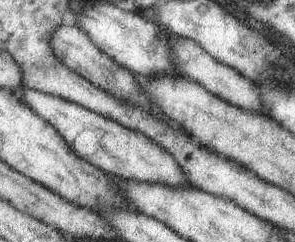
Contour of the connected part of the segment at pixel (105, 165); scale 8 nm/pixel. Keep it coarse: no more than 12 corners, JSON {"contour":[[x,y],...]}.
{"contour":[[21,86],[17,96],[109,176],[187,184],[141,132]]}

